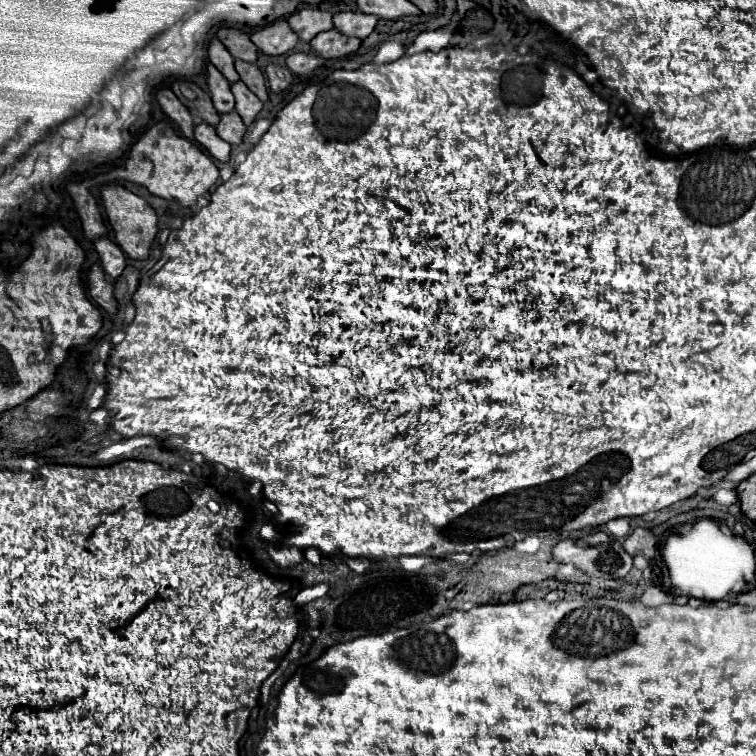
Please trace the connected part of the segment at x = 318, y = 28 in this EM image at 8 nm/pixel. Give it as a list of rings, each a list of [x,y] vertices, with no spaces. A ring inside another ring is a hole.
[[[304,8],[296,14],[292,14],[288,18],[288,24],[304,42],[310,42],[316,34],[326,32],[328,28],[334,28],[332,26],[332,14],[322,12],[322,10],[314,10],[314,8]]]

